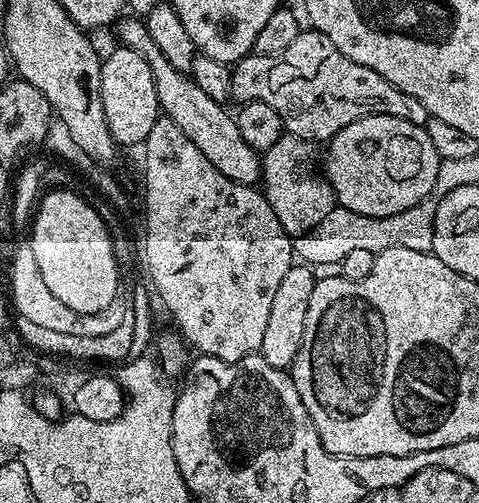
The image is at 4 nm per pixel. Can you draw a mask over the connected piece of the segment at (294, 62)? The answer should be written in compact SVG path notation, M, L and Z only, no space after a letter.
M313 30L299 31L296 42L292 42L292 46L288 46L288 50L280 54L271 56L251 54L242 57L237 64L233 65L230 86L233 99L238 99L238 102L252 100L264 102L269 108L276 110L276 114L282 119L283 129L289 135L297 136L298 139L307 142L329 141L330 137L344 130L344 126L365 116L395 116L420 125L425 125L428 119L428 113L416 98L404 94L399 88L392 86L384 78L380 78L380 74L376 74L374 70L368 70L352 62L344 54L340 54L336 46L332 46L327 36Z

